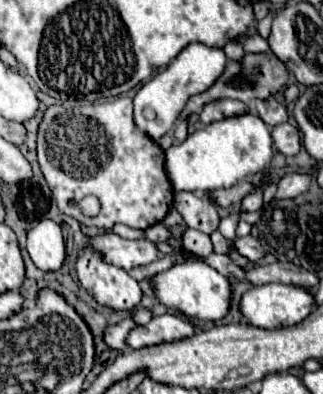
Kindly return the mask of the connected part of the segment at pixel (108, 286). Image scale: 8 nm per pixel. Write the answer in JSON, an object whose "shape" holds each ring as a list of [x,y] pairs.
{"shape":[[[84,246],[74,262],[82,288],[102,306],[112,310],[132,310],[140,304],[142,290],[138,282],[122,268],[104,262],[92,246]]]}

